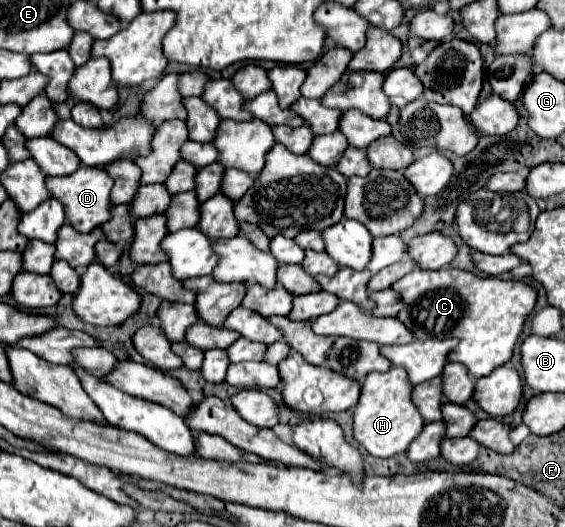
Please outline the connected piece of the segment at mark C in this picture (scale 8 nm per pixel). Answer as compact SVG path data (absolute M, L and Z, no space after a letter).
M414 269L398 279L392 289L400 293L404 309L396 315L416 339L444 339L458 337L460 343L448 361L466 365L472 377L484 377L492 369L504 365L514 351L514 343L524 327L524 321L536 305L536 291L520 281L502 281L496 277L478 277L470 271Z

